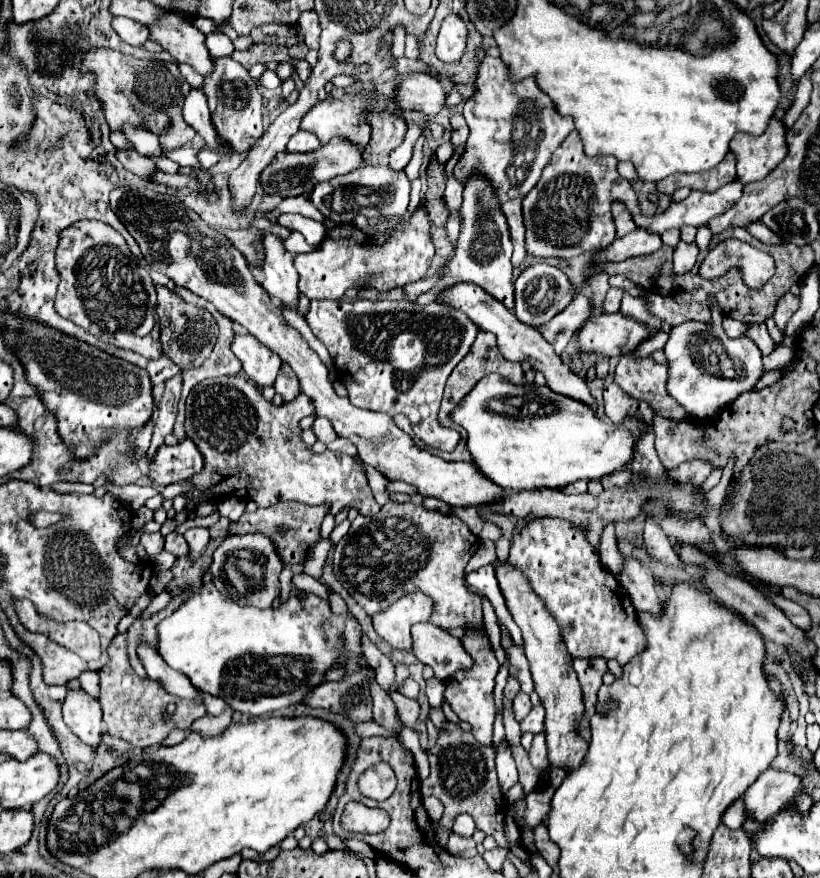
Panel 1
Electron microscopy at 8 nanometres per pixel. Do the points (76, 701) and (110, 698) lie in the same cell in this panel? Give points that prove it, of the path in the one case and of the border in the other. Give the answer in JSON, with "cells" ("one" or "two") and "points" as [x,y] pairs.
{"cells":"two","points":[[98,699],[98,701],[101,703],[105,732]]}

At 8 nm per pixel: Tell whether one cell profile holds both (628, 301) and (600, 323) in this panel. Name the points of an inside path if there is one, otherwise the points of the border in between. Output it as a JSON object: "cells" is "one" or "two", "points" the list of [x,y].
{"cells":"two","points":[[619,310],[626,313],[626,315],[631,315],[637,320],[643,321],[655,332]]}

